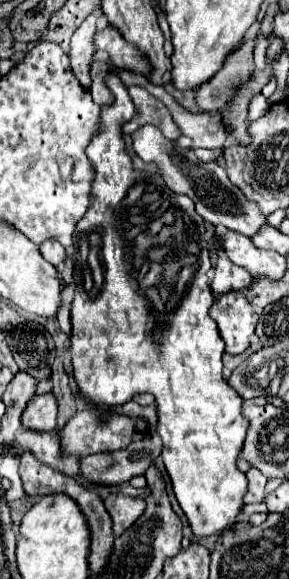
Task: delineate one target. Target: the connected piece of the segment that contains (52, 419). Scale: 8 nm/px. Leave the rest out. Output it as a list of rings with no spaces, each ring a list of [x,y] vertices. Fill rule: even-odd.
[[[53,393],[33,397],[27,409],[23,411],[23,427],[37,431],[53,429],[57,427],[57,411],[59,411],[59,403]]]

